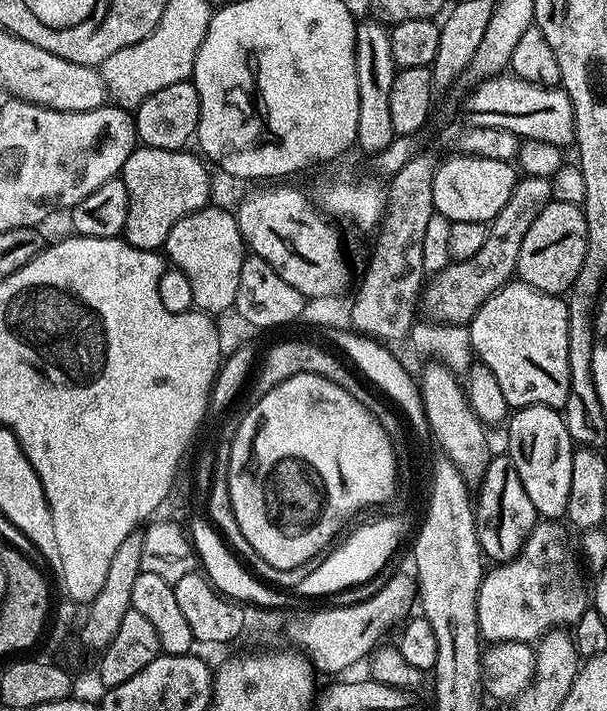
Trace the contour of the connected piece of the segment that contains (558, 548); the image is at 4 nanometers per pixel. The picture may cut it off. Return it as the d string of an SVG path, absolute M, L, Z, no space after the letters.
M538 522L532 528L527 543L514 559L501 563L487 573L480 582L478 594L478 626L483 639L488 642L498 640L539 641L542 633L553 626L574 626L578 618L590 607L590 592L584 589L580 568L572 561L572 552L564 541L564 532L556 522Z

